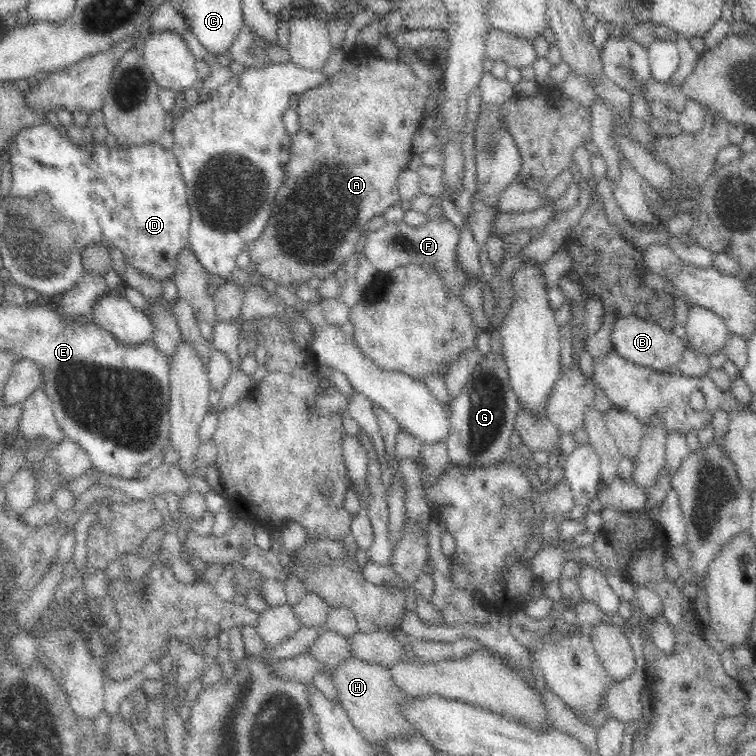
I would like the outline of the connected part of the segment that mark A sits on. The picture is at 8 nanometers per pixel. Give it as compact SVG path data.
M357 46L354 48L354 52L350 49L344 54L345 57L338 72L327 77L322 84L313 86L298 95L297 113L300 115L300 132L291 136L292 146L288 162L288 176L284 180L284 188L276 196L272 208L272 217L264 234L248 249L251 262L256 265L256 273L260 273L263 278L272 279L275 283L283 286L289 282L308 282L314 275L328 278L330 274L335 274L340 265L346 265L354 257L355 246L365 236L367 225L371 223L372 218L385 214L394 203L400 202L397 180L399 174L407 168L407 164L410 162L413 154L412 138L414 138L416 130L422 127L425 119L424 108L426 108L428 96L427 84L418 78L410 64L398 59L385 60L384 57L380 58L379 54L374 54L373 49L357 48Z

